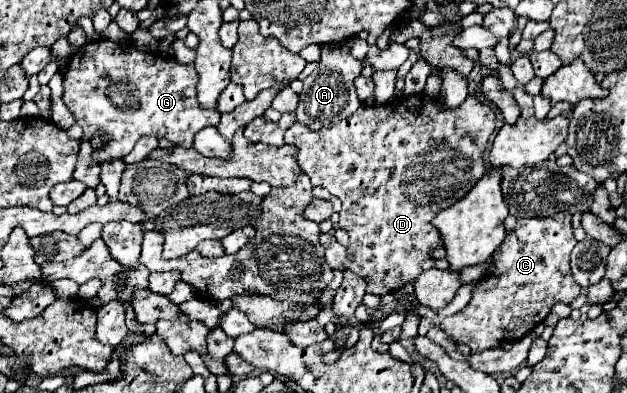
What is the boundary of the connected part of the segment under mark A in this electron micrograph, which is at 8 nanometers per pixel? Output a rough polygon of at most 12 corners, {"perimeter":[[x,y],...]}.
{"perimeter":[[347,44],[323,46],[303,80],[297,122],[331,126],[361,102],[361,62]]}

